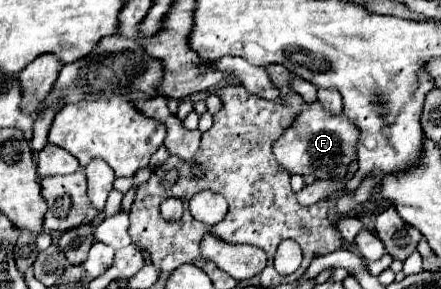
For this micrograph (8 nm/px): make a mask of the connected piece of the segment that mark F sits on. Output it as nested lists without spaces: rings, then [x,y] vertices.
[[[316,100],[316,102],[304,102],[304,108],[298,114],[298,118],[274,142],[274,156],[290,174],[300,174],[300,176],[314,174],[316,178],[340,180],[346,176],[346,170],[352,158],[356,156],[356,144],[358,144],[358,130],[352,128],[344,112],[340,116],[330,114]]]

